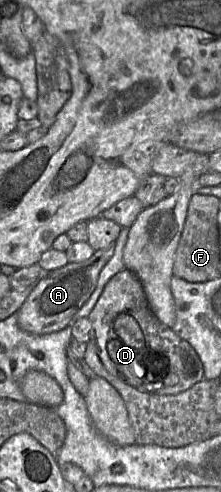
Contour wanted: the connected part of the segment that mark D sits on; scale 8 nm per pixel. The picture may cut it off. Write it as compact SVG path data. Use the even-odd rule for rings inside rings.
M124 269L115 274L106 284L87 318L91 322L93 340L102 363L109 373L122 381L147 393L172 395L183 392L204 379L204 367L197 351L153 314L142 283L133 272ZM154 355L161 355L166 359L166 367L162 371L154 368L152 364Z

